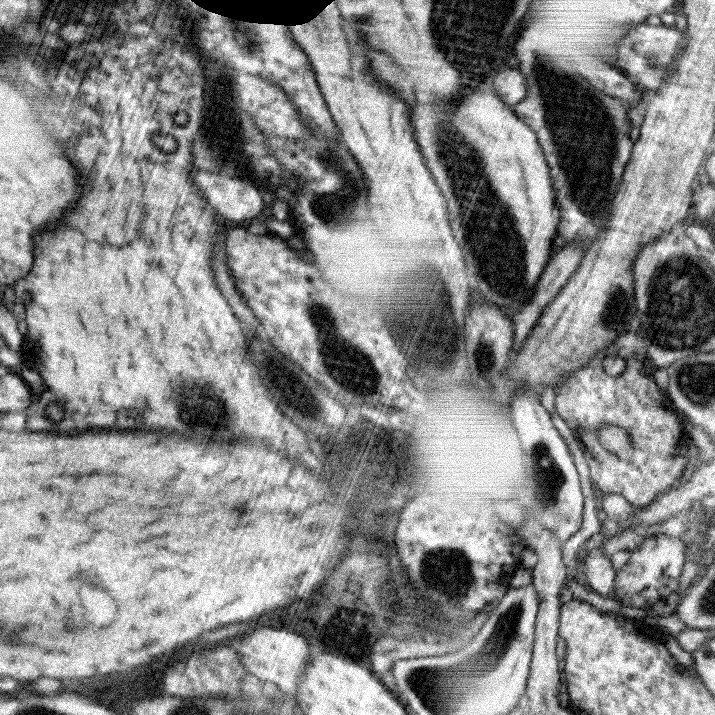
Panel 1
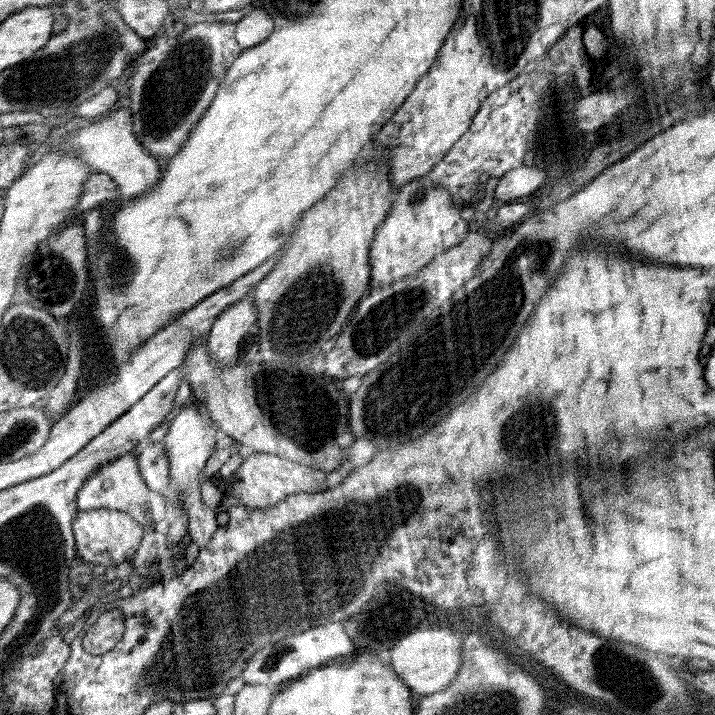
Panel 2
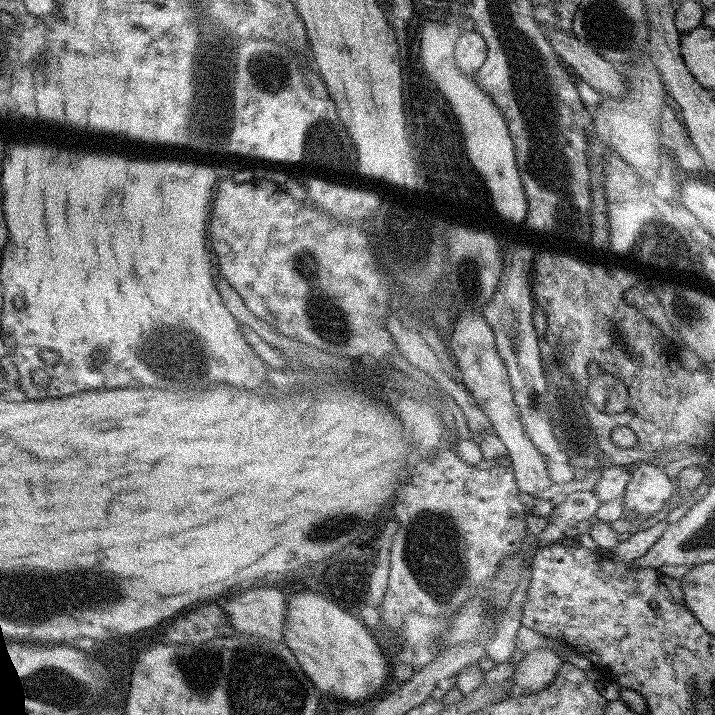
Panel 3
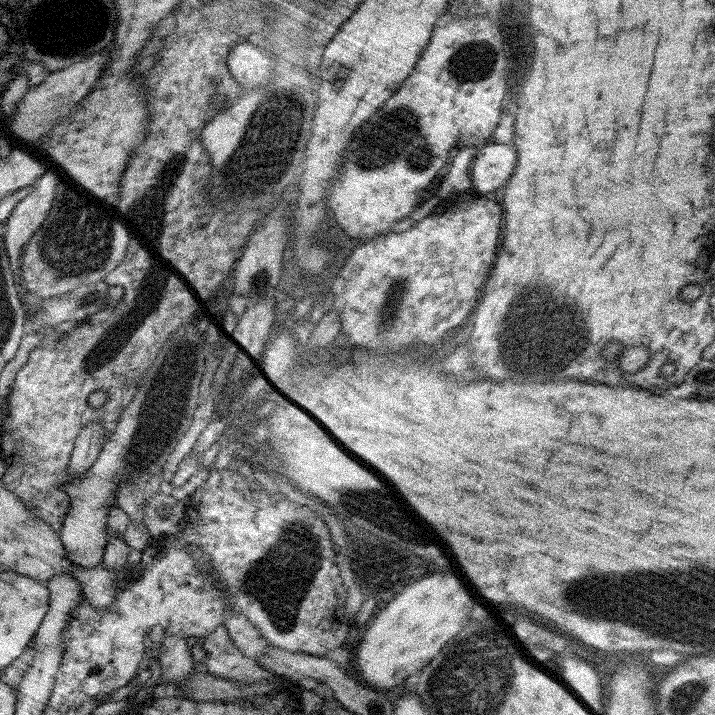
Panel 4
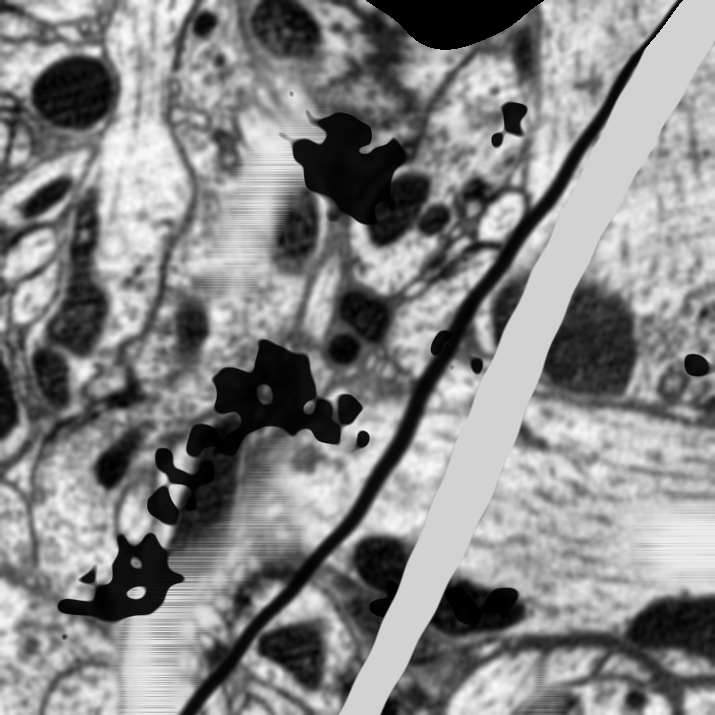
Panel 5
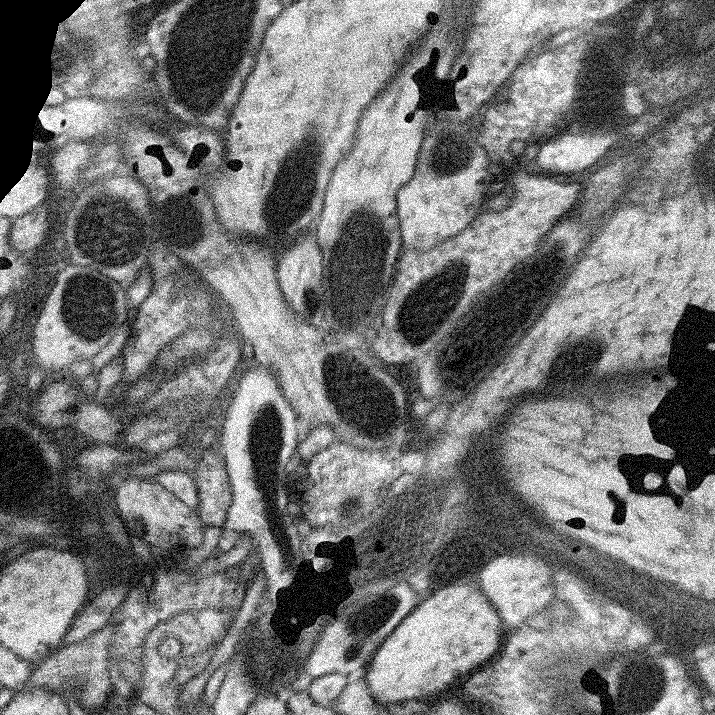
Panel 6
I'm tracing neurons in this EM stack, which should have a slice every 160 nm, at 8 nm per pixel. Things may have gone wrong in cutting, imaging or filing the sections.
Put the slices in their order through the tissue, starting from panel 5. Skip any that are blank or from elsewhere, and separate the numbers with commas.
5, 4, 3, 1, 6, 2

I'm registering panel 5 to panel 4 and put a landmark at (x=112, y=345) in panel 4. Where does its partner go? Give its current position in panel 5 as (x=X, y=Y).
(x=137, y=441)

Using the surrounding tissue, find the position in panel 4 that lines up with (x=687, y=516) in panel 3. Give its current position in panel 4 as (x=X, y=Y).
(x=38, y=519)

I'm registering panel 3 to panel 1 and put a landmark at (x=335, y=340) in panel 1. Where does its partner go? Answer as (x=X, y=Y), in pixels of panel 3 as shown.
(x=311, y=295)

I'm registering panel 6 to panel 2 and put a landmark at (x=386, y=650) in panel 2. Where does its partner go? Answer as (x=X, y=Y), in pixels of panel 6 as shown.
(x=460, y=590)

